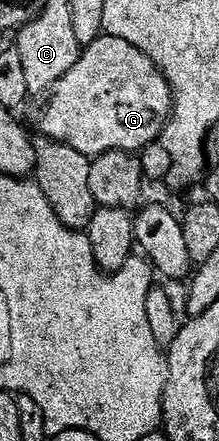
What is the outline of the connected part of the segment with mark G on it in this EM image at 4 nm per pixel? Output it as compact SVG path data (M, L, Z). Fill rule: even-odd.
M107 34L98 37L81 51L76 64L54 85L46 100L39 133L89 158L108 151L138 152L155 143L161 137L173 107L170 85L154 62L128 41Z

